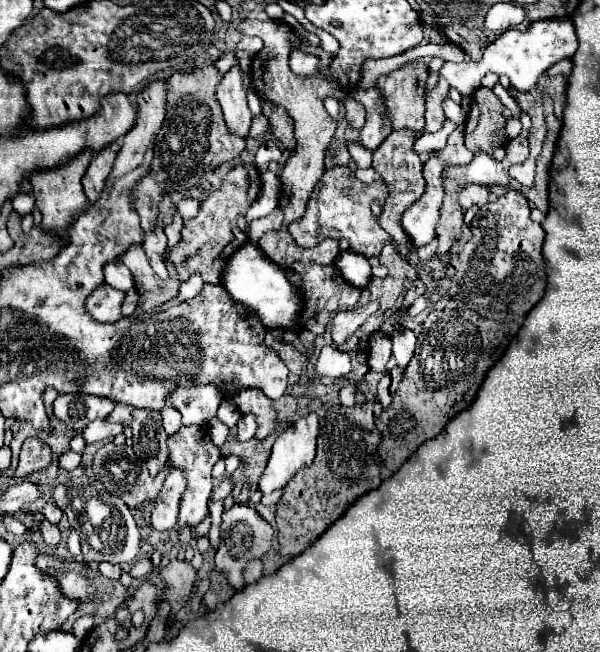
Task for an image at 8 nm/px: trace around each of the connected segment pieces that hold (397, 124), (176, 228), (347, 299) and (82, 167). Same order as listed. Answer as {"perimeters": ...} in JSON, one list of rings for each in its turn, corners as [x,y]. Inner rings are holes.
{"perimeters":[[[[422,60],[408,62],[400,70],[378,78],[376,86],[384,94],[386,108],[388,108],[388,116],[392,120],[394,130],[410,128],[410,130],[422,132],[422,128],[424,128],[424,84],[426,84],[426,78],[428,78],[428,66]]],[[[174,214],[174,222],[164,228],[164,232],[168,236],[168,250],[172,250],[180,242],[180,230],[182,230],[182,218],[180,218],[180,214]]],[[[294,262],[292,268],[302,276],[302,296],[304,296],[304,312],[302,316],[306,316],[306,330],[312,330],[314,334],[324,334],[326,324],[330,322],[330,318],[340,312],[340,310],[352,310],[356,308],[358,300],[360,300],[360,288],[350,286],[340,272],[336,270],[334,264],[328,266],[320,266],[316,262]]],[[[86,150],[82,154],[78,154],[72,162],[60,166],[60,168],[52,168],[52,170],[38,170],[30,176],[30,184],[32,184],[32,194],[36,200],[36,208],[42,212],[44,220],[42,220],[42,230],[52,232],[54,236],[58,236],[60,240],[66,240],[64,246],[70,244],[68,238],[68,228],[72,226],[72,222],[76,220],[78,212],[82,212],[86,208],[86,196],[82,190],[82,176],[88,168],[92,160],[92,152]]]]}

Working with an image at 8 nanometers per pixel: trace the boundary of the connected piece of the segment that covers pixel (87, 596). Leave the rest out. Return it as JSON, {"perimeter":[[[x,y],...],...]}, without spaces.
{"perimeter":[[[64,564],[64,568],[58,568],[54,570],[54,576],[56,580],[60,582],[60,588],[64,590],[64,594],[68,594],[68,598],[80,598],[80,610],[76,610],[76,614],[72,614],[72,618],[62,626],[62,630],[70,630],[74,626],[74,622],[80,618],[80,616],[86,616],[86,614],[92,614],[92,616],[104,616],[104,618],[112,618],[114,612],[126,604],[126,596],[128,596],[128,588],[120,582],[120,580],[108,580],[104,578],[98,570],[92,570],[88,566],[70,566]]]}

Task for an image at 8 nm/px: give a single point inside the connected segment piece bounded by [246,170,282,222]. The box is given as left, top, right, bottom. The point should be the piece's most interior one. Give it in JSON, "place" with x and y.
{"place":[268,200]}

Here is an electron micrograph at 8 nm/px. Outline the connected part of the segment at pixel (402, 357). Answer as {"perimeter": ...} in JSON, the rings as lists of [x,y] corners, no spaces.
{"perimeter":[[[394,330],[390,340],[392,340],[392,354],[394,354],[398,366],[406,368],[406,364],[414,356],[416,334],[412,330]]]}

